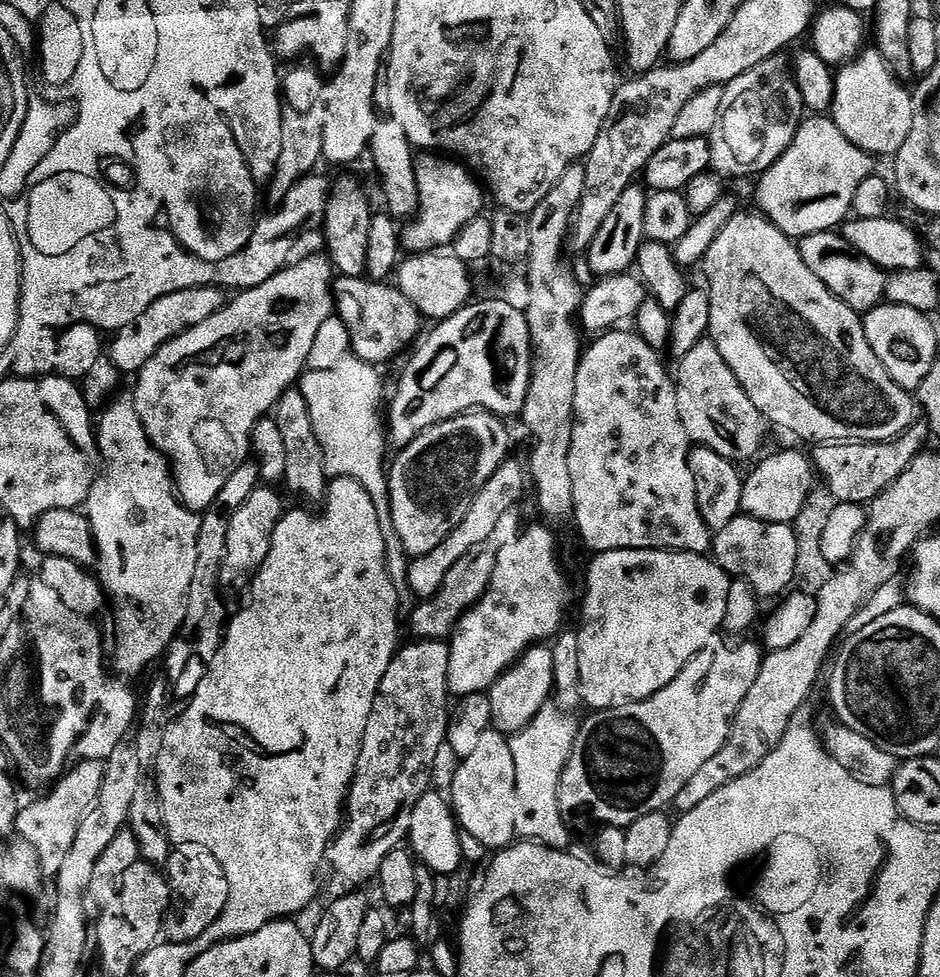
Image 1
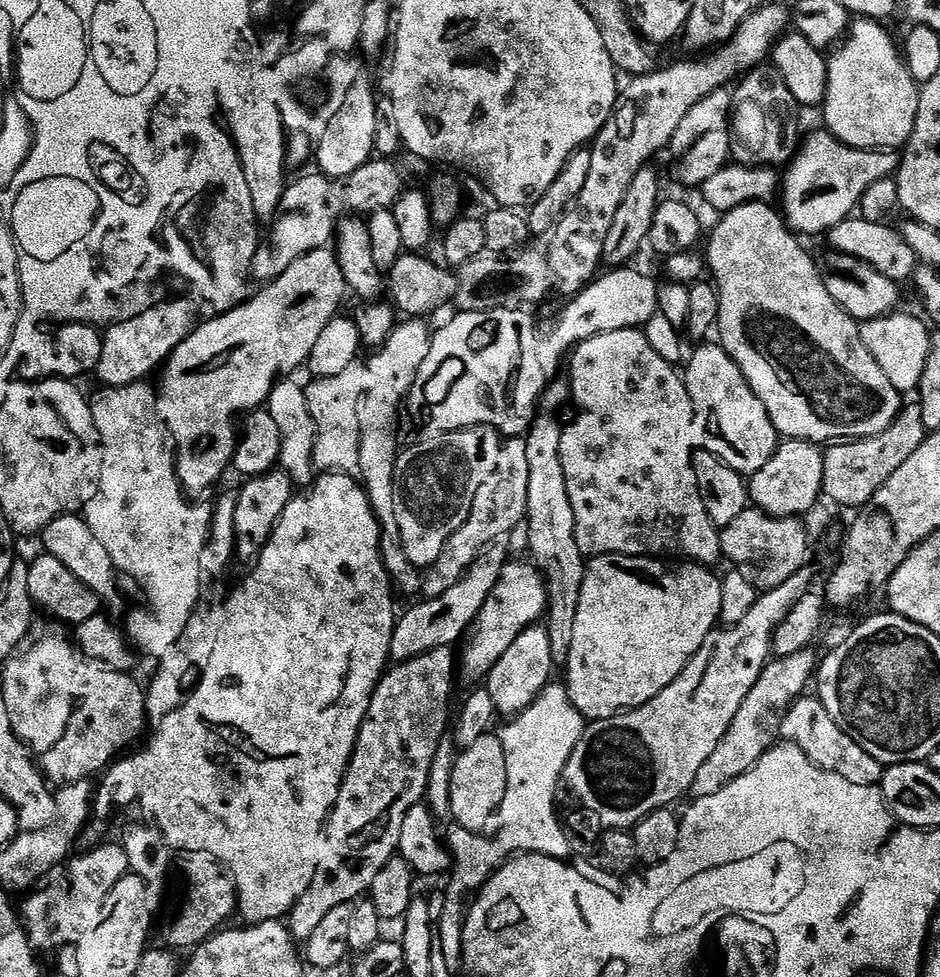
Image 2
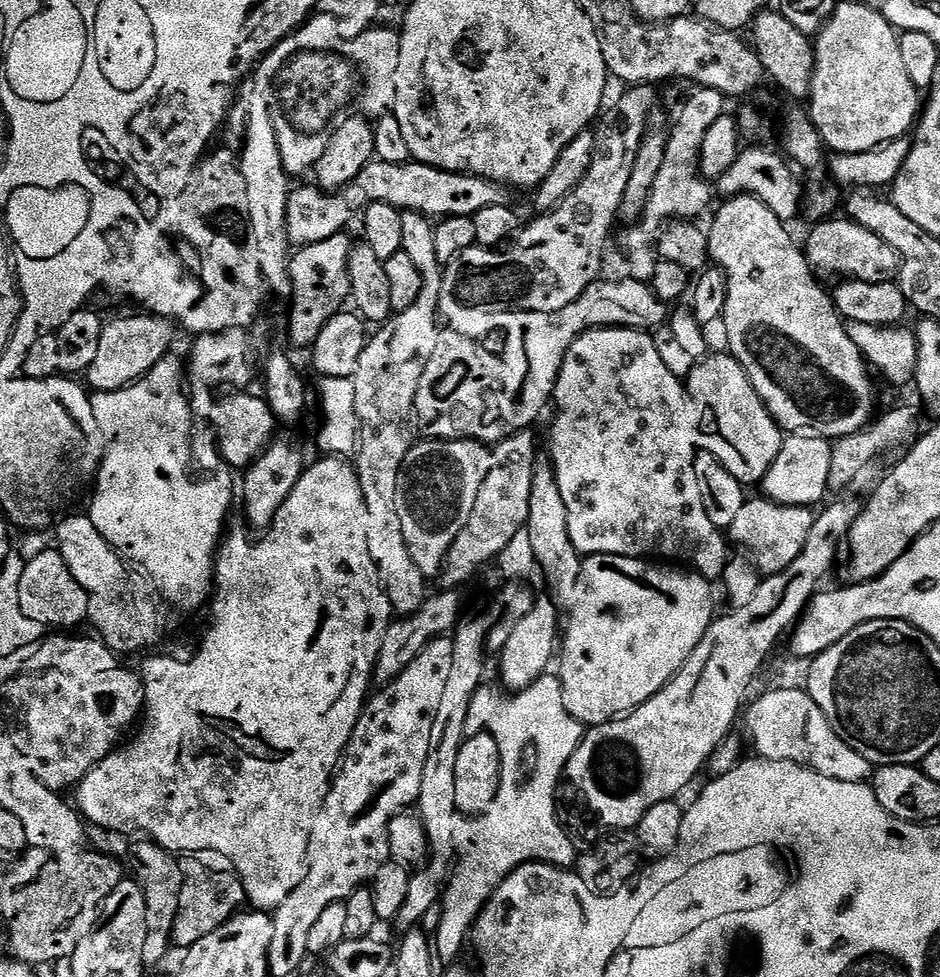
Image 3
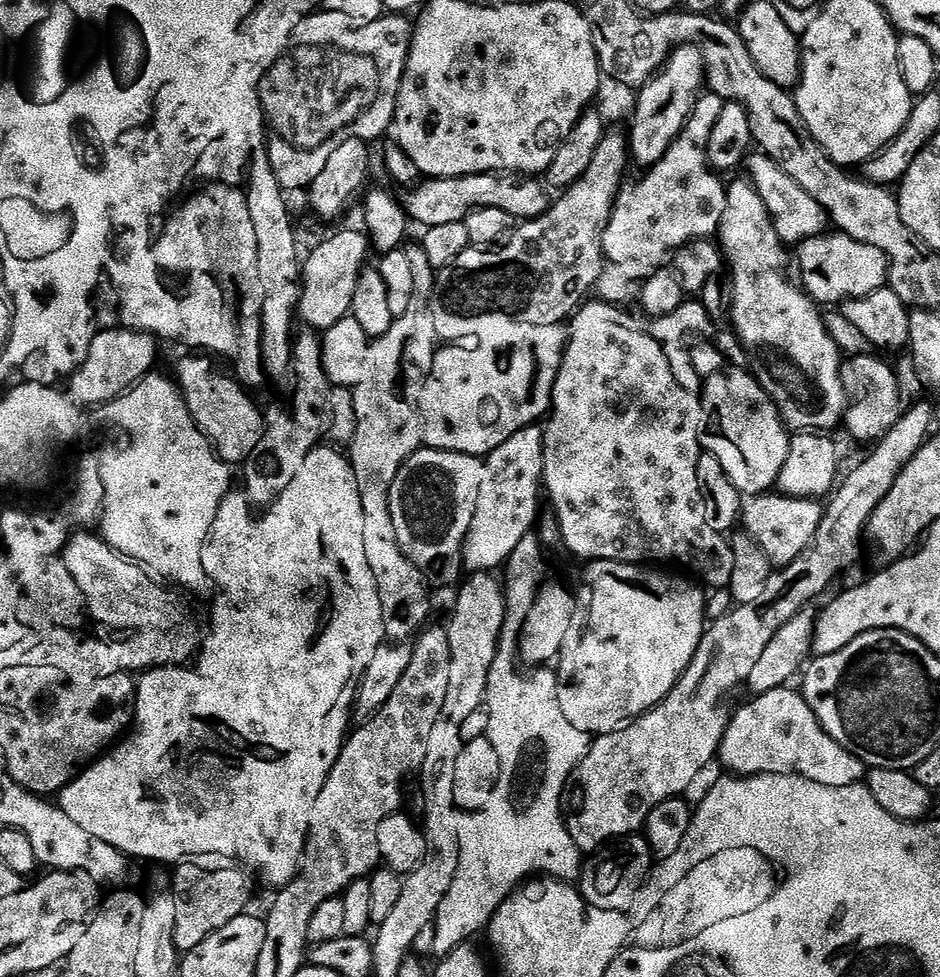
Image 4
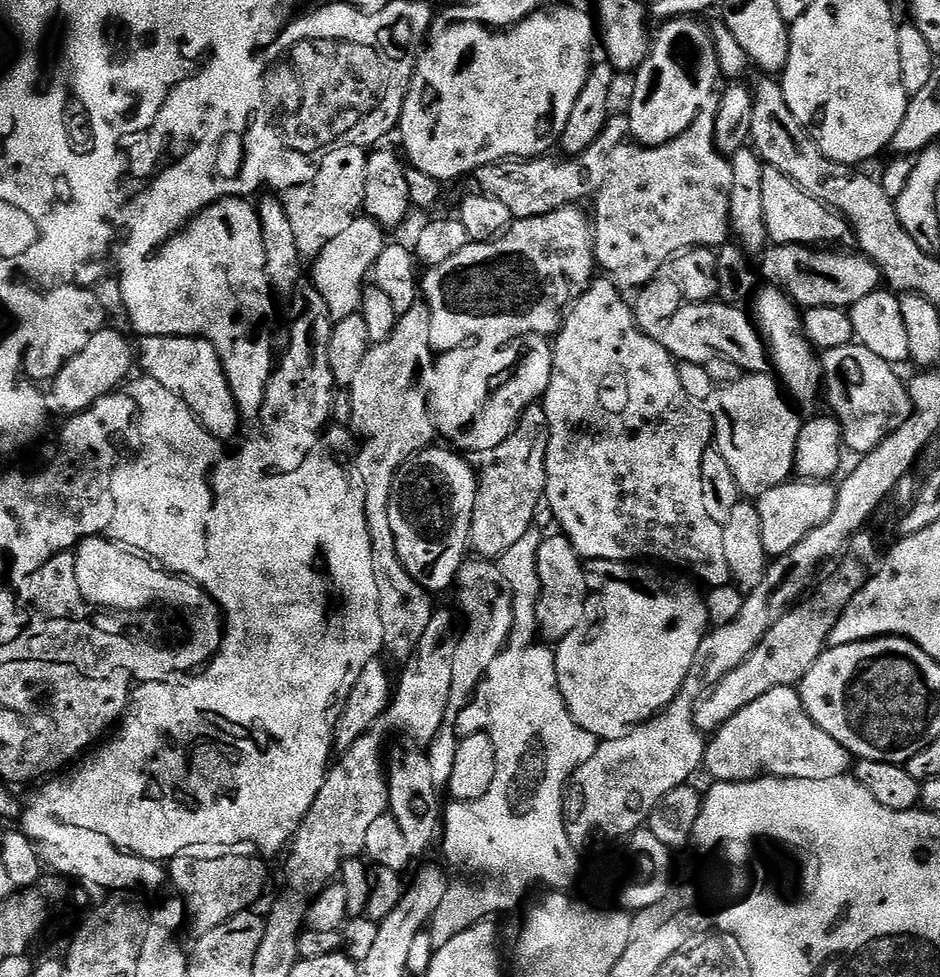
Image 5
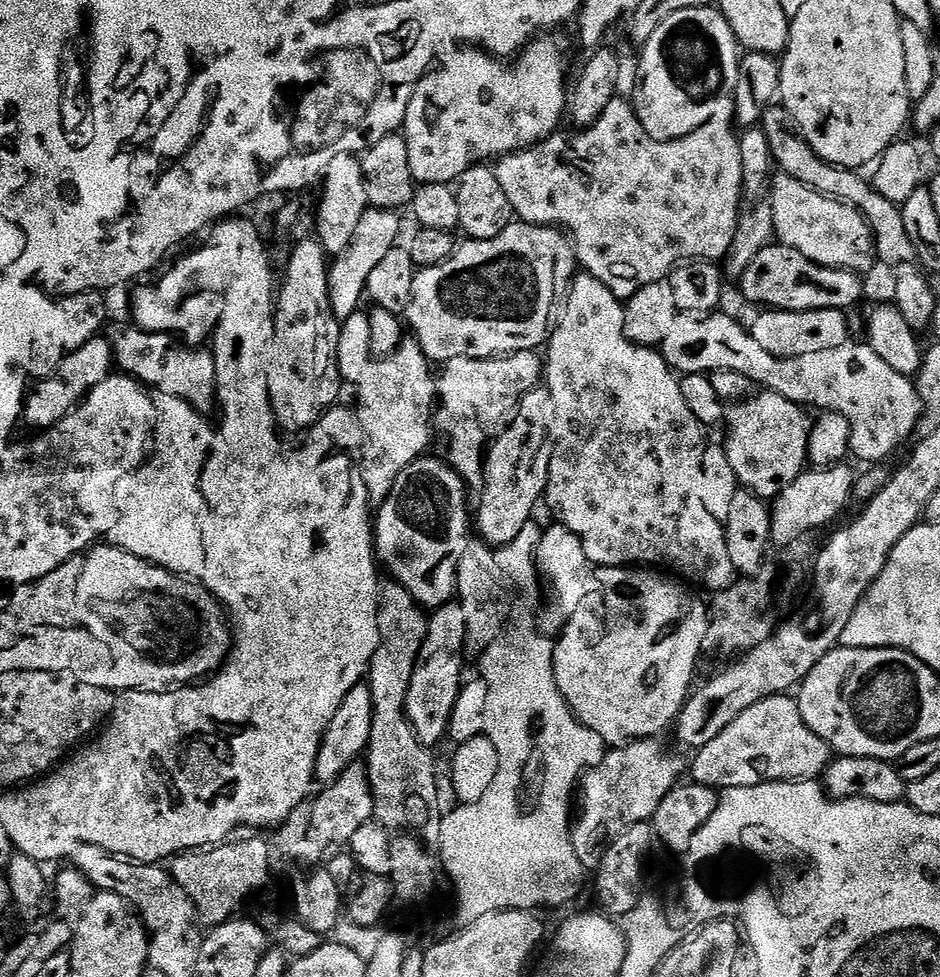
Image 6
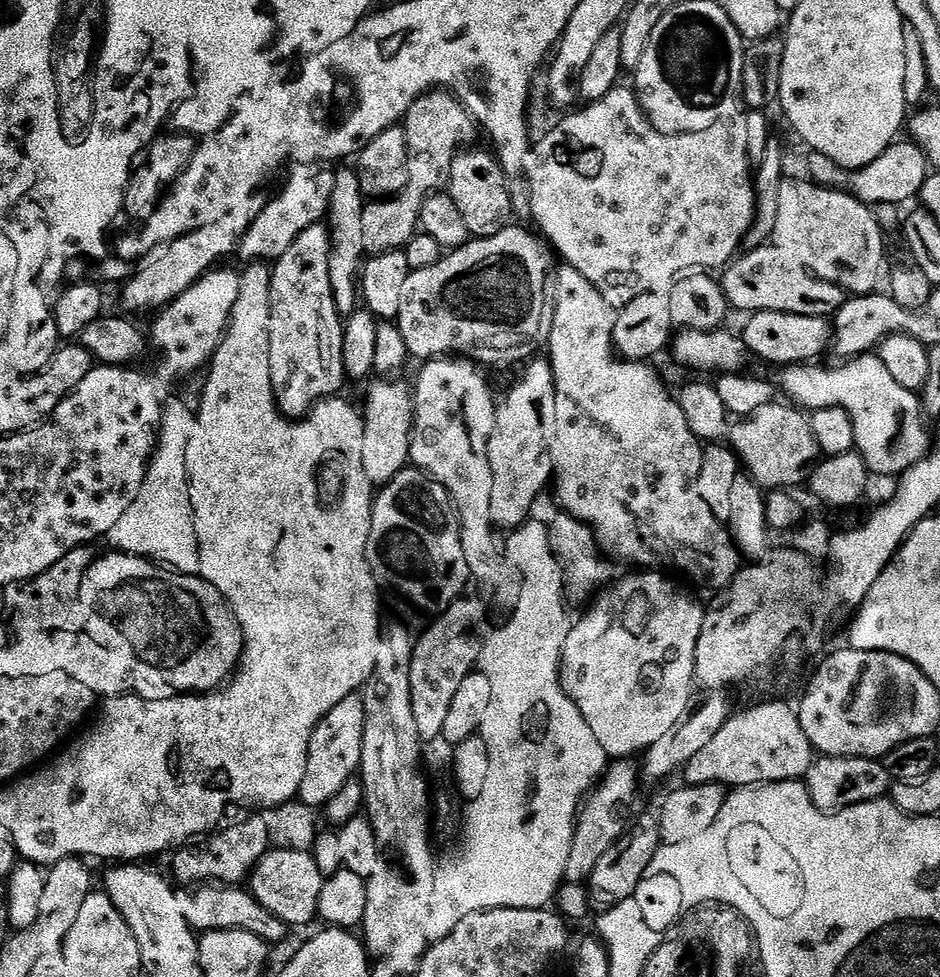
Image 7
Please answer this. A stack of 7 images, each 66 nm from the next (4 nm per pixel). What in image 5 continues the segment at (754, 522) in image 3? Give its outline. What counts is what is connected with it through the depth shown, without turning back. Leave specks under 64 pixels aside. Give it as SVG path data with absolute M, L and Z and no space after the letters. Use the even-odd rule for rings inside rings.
M789 479L787 484L774 486L766 494L755 497L758 518L762 518L762 546L766 546L769 557L775 558L794 550L810 530L822 526L834 511L837 485L826 480Z

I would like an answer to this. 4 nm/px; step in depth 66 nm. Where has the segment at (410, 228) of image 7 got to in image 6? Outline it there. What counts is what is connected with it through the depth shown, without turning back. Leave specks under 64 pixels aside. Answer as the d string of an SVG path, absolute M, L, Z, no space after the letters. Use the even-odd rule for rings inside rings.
M544 34L529 42L508 63L479 47L460 46L444 65L441 63L421 78L412 90L402 129L412 178L417 185L451 185L466 170L483 165L491 156L499 158L515 154L541 140L547 140L561 127L560 119L565 119L570 95L569 85L564 85L568 64L564 61L563 46L552 36L555 35ZM369 207L362 222L354 230L354 239L350 242L348 251L337 255L331 261L328 269L328 293L332 299L332 308L336 311L336 319L343 321L350 318L361 307L360 299L366 296L366 285L370 278L370 270L390 254L390 250L397 247L400 236L400 224L396 221L397 213L392 210Z

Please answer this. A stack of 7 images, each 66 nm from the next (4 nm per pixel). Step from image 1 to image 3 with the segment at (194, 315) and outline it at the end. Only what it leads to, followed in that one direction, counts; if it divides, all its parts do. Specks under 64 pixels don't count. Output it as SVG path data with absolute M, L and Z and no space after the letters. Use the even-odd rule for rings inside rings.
M155 314L124 316L103 325L98 338L98 355L90 362L86 373L86 384L92 392L122 390L127 384L141 380L158 362L158 358L169 355L172 348L173 321Z

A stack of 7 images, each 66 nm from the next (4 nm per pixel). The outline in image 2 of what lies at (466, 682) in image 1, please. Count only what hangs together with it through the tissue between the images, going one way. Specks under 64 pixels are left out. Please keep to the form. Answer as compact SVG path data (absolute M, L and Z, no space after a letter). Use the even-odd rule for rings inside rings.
M531 562L525 564L505 563L500 572L500 580L486 598L485 605L477 614L463 641L464 653L459 653L458 668L465 672L472 682L480 682L488 672L506 654L506 649L514 643L514 638L522 634L522 630L539 625L545 619L548 610L548 587L539 568Z

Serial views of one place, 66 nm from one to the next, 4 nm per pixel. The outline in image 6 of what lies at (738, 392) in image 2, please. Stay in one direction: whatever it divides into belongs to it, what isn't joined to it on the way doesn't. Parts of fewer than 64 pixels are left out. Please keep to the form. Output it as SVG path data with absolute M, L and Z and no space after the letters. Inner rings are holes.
M767 390L757 391L727 409L728 437L723 437L722 443L737 481L747 491L761 498L774 498L805 472L812 425L804 412L801 405Z

